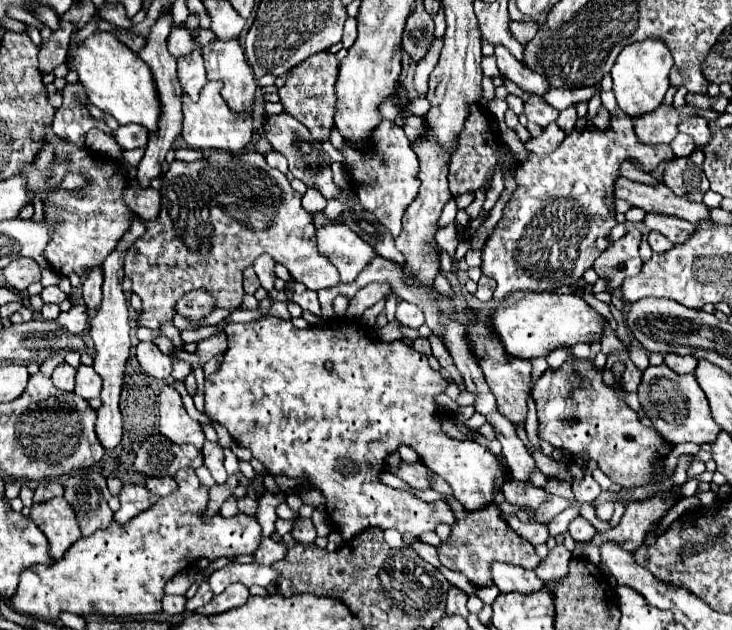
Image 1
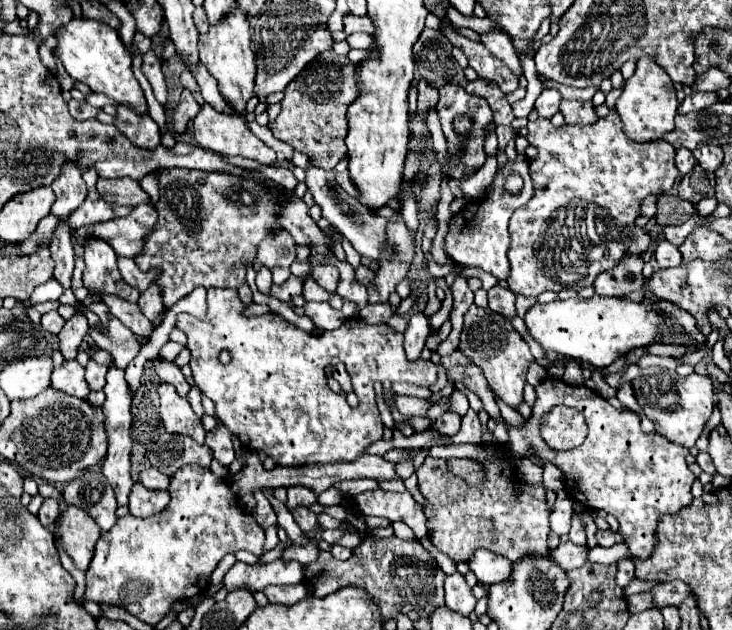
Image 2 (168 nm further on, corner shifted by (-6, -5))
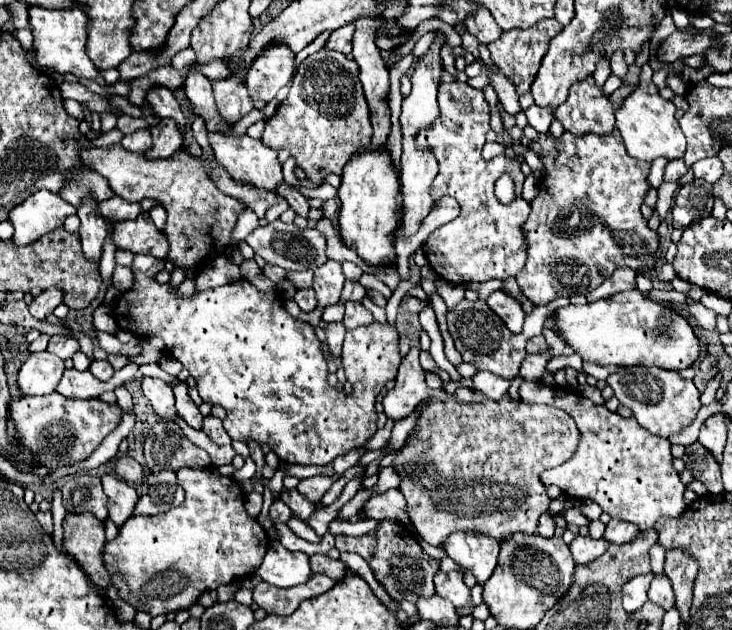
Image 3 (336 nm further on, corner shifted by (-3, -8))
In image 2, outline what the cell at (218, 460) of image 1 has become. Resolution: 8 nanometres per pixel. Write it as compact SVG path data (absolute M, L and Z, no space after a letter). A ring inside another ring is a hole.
M218 425L206 433L206 445L214 451L214 459L218 459L222 465L230 465L236 459L232 449L232 433L224 425Z

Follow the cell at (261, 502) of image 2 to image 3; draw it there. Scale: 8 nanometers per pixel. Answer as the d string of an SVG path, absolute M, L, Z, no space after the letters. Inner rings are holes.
M277 500L277 502L271 506L269 516L271 516L273 524L281 524L281 522L287 522L293 514L291 514L291 510L289 510L289 506L287 506L287 504L283 504L281 500Z

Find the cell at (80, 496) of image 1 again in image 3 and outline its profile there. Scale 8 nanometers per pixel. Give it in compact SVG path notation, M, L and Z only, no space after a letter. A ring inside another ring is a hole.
M73 474L67 478L63 492L63 506L67 512L91 512L97 520L107 518L107 494L101 480L89 474Z

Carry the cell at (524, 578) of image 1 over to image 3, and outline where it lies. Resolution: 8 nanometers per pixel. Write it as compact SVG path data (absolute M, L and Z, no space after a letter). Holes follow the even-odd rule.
M455 532L447 538L445 542L445 552L449 558L453 558L461 568L469 570L475 578L477 578L477 584L483 586L485 580L493 574L495 566L497 566L497 556L499 556L499 544L493 540L493 538L487 538L483 534L473 534L473 532Z

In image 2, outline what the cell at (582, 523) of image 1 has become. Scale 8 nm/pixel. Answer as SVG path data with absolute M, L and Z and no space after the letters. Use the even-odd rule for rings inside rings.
M606 529L606 531L598 531L596 533L596 539L598 539L598 545L600 547L612 547L614 543L620 543L622 541L622 535L620 535L620 531Z

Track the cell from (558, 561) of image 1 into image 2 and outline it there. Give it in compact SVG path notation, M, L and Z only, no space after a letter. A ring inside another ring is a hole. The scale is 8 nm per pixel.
M566 541L566 543L560 543L554 551L550 551L552 559L564 569L564 571L570 571L570 569L576 569L576 567L582 567L586 563L586 557L588 557L588 547L586 545L576 545L572 541Z

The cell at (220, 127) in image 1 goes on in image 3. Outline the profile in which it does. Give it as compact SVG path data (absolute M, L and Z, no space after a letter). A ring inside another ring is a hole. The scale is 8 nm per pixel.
M209 132L207 134L209 144L215 152L217 162L239 182L249 182L255 184L257 188L265 190L275 190L275 186L283 180L281 174L281 164L277 162L277 152L263 146L261 140L255 140L251 136L235 136L235 134L221 134L221 132Z

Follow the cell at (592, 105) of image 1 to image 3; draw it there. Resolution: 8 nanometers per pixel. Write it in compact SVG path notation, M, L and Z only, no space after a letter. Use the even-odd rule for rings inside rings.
M615 52L611 56L611 76L623 78L627 74L627 64L623 62L623 52Z

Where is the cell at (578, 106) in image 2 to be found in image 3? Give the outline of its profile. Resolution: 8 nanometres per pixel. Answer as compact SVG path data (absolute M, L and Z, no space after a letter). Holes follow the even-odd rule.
M593 78L577 82L571 86L567 100L555 110L555 118L563 124L563 128L575 136L593 132L593 134L609 134L615 128L615 110L619 104L611 104L603 90L595 84Z

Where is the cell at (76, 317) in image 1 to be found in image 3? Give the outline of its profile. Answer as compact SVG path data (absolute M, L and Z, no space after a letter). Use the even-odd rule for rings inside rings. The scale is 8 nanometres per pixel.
M51 336L47 350L51 354L57 354L61 360L67 360L79 350L79 340L73 336Z

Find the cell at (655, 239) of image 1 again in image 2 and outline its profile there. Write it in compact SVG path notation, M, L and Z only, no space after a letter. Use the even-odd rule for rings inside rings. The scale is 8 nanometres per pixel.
M660 241L660 245L656 247L654 251L656 255L656 261L662 269L668 269L668 267L678 267L682 263L682 257L680 257L680 251L668 243L668 241Z

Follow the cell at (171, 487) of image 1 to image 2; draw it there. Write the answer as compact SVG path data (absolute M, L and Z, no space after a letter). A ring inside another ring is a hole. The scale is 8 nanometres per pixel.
M148 467L140 473L140 483L148 489L166 489L170 479L168 479L168 475L160 473L156 467Z

